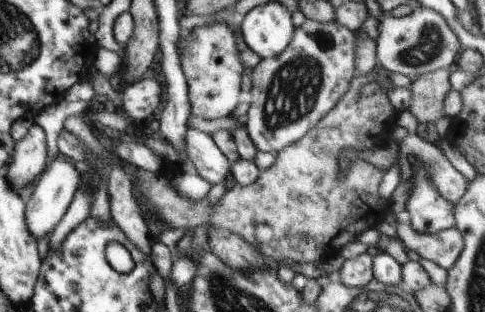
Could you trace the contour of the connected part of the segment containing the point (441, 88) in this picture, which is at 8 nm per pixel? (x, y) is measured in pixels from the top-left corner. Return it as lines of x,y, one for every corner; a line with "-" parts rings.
439,67
412,81
409,111
419,123
435,123
445,116
443,102
452,89
449,76
453,68

